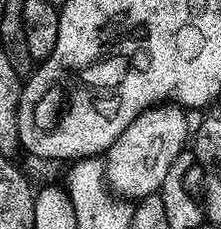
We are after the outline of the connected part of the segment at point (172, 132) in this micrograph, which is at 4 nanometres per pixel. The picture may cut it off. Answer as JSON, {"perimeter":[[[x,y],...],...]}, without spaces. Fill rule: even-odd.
{"perimeter":[[[165,102],[138,114],[138,118],[134,118],[134,122],[130,122],[130,126],[118,134],[116,141],[102,156],[103,179],[117,197],[135,202],[159,193],[166,178],[166,170],[170,170],[174,158],[185,151],[190,140],[190,124],[188,128],[184,116],[185,109]]]}

